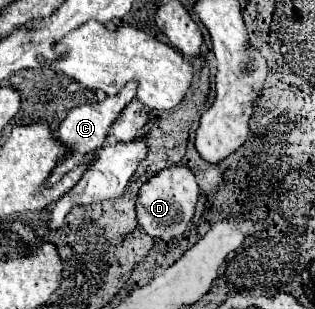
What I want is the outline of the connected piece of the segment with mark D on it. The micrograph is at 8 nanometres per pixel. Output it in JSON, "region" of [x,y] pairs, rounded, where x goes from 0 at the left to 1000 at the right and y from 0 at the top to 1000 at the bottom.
{"region":[[[568,534],[524,540],[448,605],[441,638],[435,638],[435,657],[441,657],[435,715],[460,741],[460,754],[492,773],[537,780],[549,767],[575,767],[613,709],[625,631],[632,631],[632,605],[600,540],[568,540]]]}

